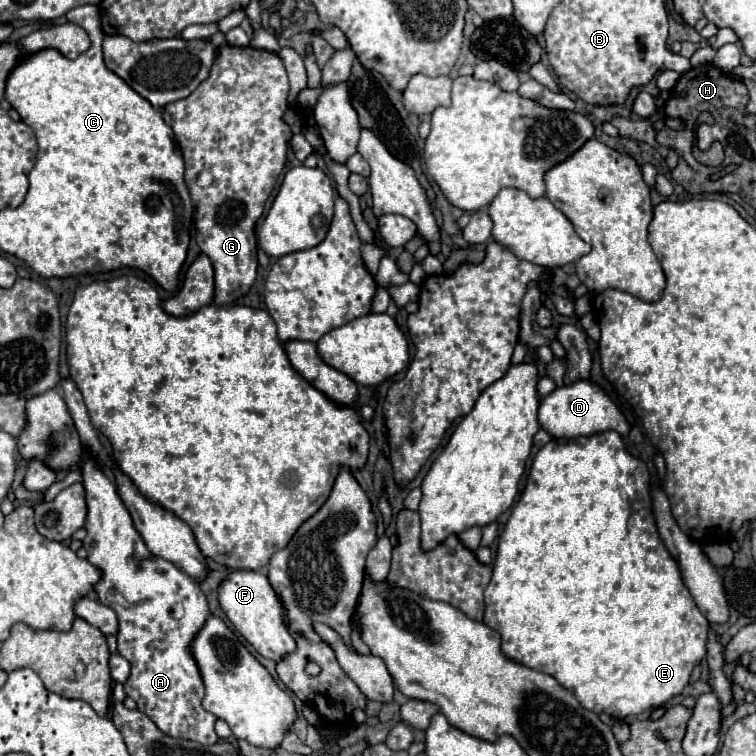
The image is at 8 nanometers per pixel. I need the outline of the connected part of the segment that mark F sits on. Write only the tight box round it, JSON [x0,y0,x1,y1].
[218,571,296,661]

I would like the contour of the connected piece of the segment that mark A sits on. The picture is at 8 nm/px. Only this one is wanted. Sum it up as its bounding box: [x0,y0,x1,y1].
[80,451,218,745]

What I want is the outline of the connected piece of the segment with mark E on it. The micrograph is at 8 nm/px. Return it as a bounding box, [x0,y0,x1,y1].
[484,431,708,719]

